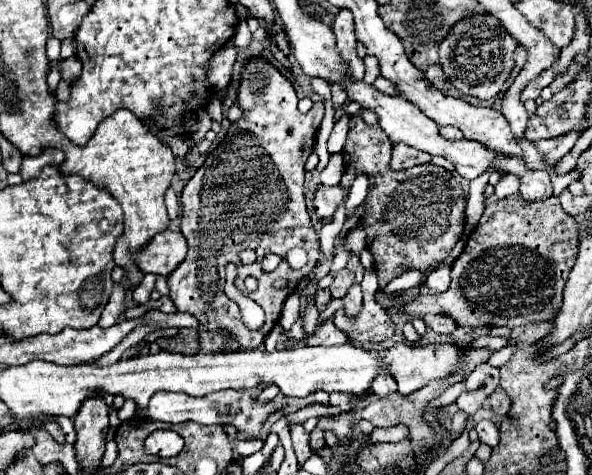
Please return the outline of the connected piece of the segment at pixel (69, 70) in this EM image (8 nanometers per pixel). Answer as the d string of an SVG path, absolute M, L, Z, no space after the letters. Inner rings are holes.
M73 56L73 58L67 58L67 60L63 60L63 64L59 66L59 72L61 72L61 78L63 78L65 82L73 84L73 82L77 82L77 78L79 78L81 62L79 62L75 56Z

